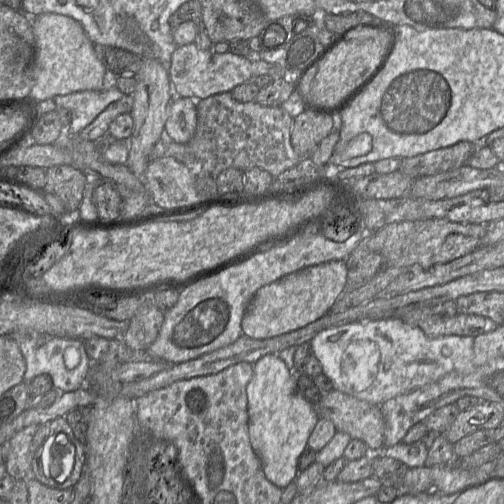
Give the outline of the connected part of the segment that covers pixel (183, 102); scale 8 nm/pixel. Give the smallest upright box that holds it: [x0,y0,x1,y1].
[165,97,198,144]

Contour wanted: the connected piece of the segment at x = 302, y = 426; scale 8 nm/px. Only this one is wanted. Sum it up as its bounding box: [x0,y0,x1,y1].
[246,354,319,489]

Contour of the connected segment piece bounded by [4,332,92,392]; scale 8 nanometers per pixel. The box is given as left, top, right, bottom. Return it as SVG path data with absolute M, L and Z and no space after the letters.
M38 332L4 336L15 339L20 347L21 353L26 361L25 382L29 383L38 375L49 374L52 377L54 387L64 392L77 390L87 383L87 375L92 368L92 360L86 352L84 340L78 338L52 337L47 343L37 344L36 340L40 336Z

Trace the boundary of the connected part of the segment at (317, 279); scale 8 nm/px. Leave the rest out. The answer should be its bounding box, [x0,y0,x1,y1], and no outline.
[241,260,347,339]

